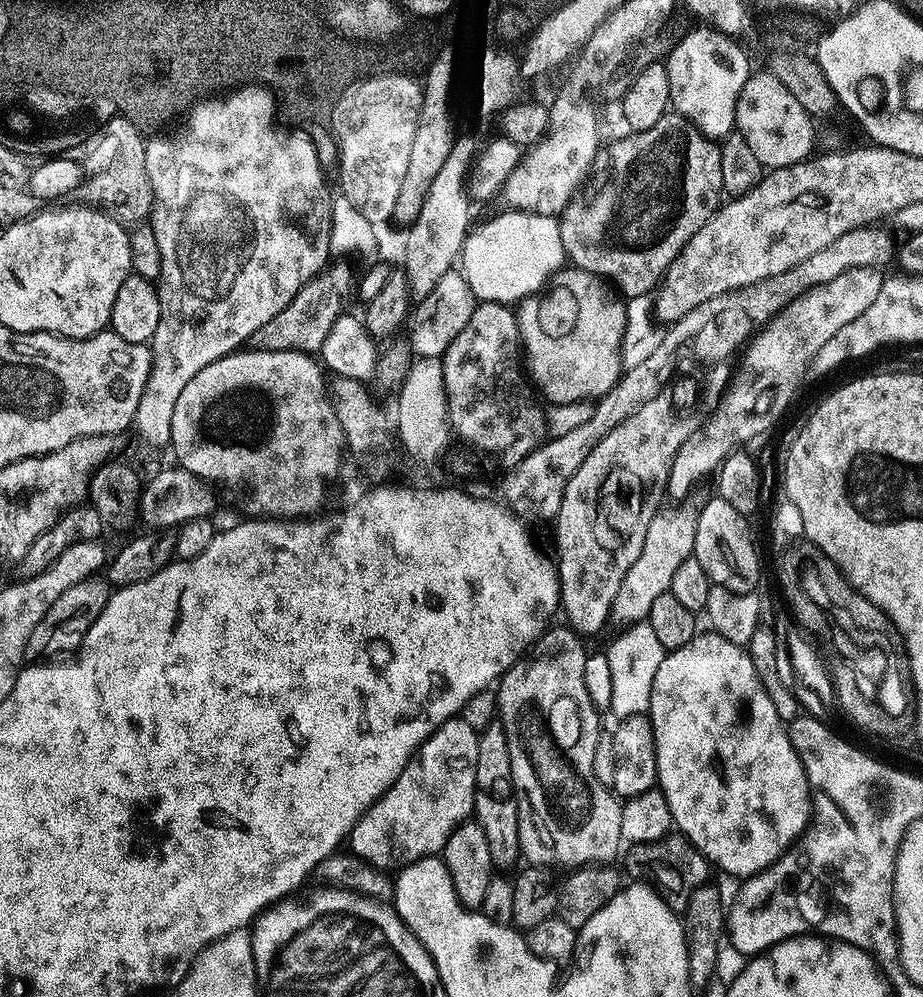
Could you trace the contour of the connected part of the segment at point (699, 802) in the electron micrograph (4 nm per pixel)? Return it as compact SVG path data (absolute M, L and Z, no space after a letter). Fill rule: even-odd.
M705 630L690 638L686 646L678 646L678 650L668 652L654 676L653 694L647 715L654 730L658 787L670 806L675 831L685 836L708 859L709 865L716 867L717 864L728 876L740 876L739 878L757 876L759 872L771 867L804 835L812 814L812 794L808 790L806 770L790 742L785 720L778 714L778 710L774 710L774 702L770 702L770 694L766 694L766 686L762 686L762 678L758 678L758 670L754 670L754 662L741 645L726 642L726 638L722 638L717 632Z

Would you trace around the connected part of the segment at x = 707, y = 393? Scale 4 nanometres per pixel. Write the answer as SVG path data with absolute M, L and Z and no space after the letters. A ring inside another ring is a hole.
M712 366L704 370L708 372L677 375L658 394L658 398L650 398L650 402L638 406L638 410L634 410L634 414L630 414L626 422L614 426L614 430L610 430L610 434L606 434L606 438L602 438L602 442L598 442L598 446L590 450L582 466L574 471L574 476L566 483L561 510L554 519L556 548L560 551L560 608L562 616L564 612L568 619L565 620L567 627L581 637L589 638L588 636L602 631L604 627L609 627L614 594L618 594L618 586L622 586L626 570L630 570L630 566L638 562L638 554L642 554L644 549L650 522L661 511L660 503L668 492L668 479L674 466L674 458L678 450L682 450L684 443L693 439L719 408L720 398L730 383L730 372L726 369L724 366Z

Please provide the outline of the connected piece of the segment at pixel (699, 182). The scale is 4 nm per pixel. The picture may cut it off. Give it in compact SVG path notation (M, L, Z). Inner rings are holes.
M665 114L650 130L628 135L632 136L622 137L608 152L608 177L604 185L589 200L584 194L577 195L565 206L559 222L565 257L575 267L593 272L631 298L648 296L651 288L655 289L663 281L686 242L721 207L724 166L721 145L679 114Z

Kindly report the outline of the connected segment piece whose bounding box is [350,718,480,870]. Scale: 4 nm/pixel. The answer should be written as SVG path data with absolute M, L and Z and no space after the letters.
M453 718L445 722L421 746L418 753L420 765L416 765L416 762L409 763L405 772L396 779L396 784L390 786L390 790L386 790L386 794L378 798L374 806L370 806L370 810L366 810L364 817L353 826L350 837L352 855L367 860L373 868L396 870L416 860L425 860L427 856L443 853L450 834L473 815L476 806L479 741L478 733L463 718Z

